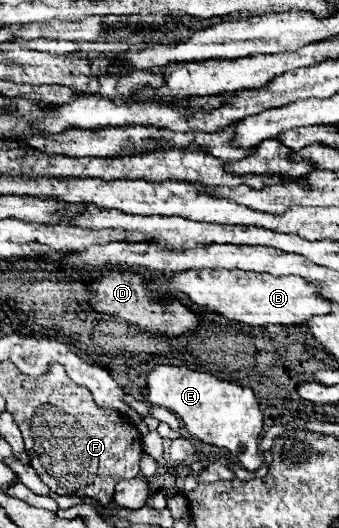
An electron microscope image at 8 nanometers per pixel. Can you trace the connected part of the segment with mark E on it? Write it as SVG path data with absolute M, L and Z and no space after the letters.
M157 366L147 378L147 388L149 402L177 414L183 420L183 428L191 434L193 440L229 450L231 456L251 472L255 472L263 464L259 450L263 412L251 388L219 380L213 374L189 370L183 366Z

